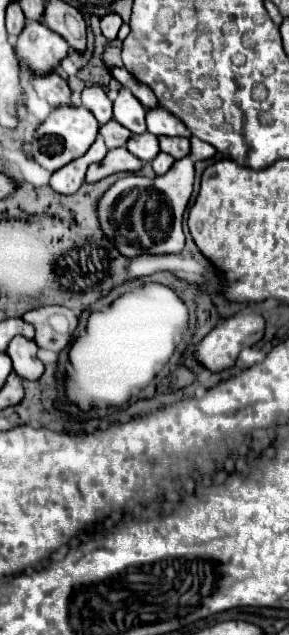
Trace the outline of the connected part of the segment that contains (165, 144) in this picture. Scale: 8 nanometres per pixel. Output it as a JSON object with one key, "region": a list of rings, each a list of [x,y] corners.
{"region":[[[159,136],[159,144],[161,144],[161,150],[171,154],[175,160],[189,154],[189,138],[183,138],[183,136]]]}

